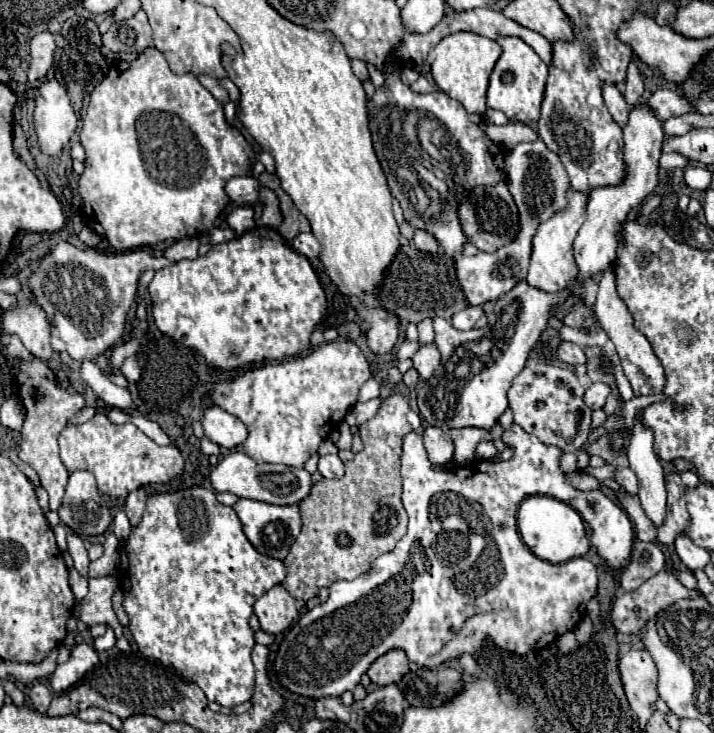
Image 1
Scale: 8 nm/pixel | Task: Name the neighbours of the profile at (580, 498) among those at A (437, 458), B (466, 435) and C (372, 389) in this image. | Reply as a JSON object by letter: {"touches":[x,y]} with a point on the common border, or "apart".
{"A":{"touches":[427,453]},"B":{"touches":[466,464]},"C":"apart"}

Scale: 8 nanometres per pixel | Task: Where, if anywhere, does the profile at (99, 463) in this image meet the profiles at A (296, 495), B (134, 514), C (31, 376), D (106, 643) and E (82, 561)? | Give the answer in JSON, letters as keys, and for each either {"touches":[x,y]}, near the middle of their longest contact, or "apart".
{"A":"apart","B":{"touches":[133,489]},"C":{"touches":[59,449]},"D":"apart","E":"apart"}

